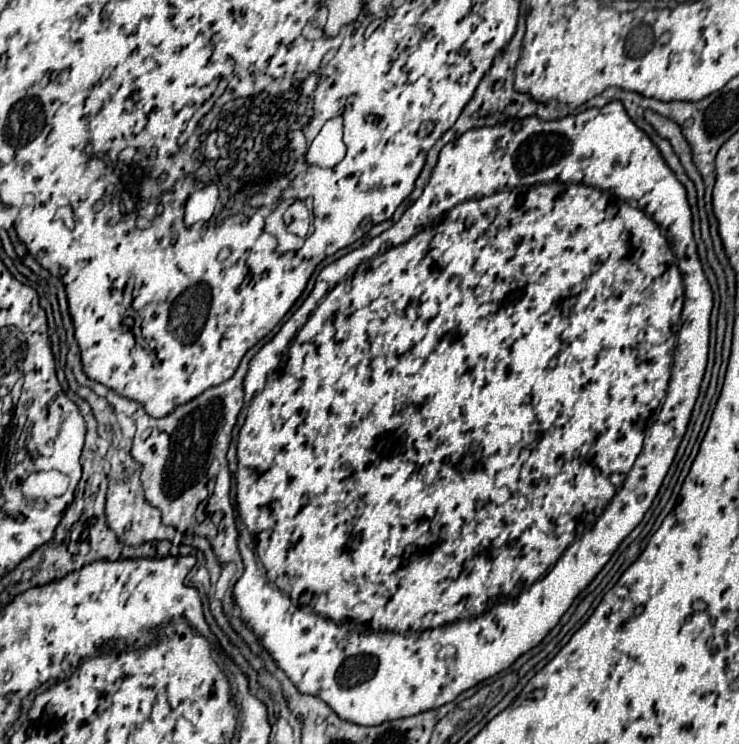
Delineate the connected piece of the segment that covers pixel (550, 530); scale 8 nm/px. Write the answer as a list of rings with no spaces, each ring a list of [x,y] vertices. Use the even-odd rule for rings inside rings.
[[[612,101],[612,103],[604,105],[602,109],[586,109],[578,115],[566,115],[566,117],[556,119],[556,121],[542,121],[538,117],[510,119],[502,125],[470,129],[462,137],[458,137],[458,141],[450,141],[448,145],[444,145],[440,151],[438,163],[432,171],[432,177],[430,177],[428,185],[424,187],[422,197],[418,201],[414,201],[390,229],[386,229],[378,237],[370,239],[370,243],[364,243],[362,247],[350,251],[348,255],[328,263],[320,271],[312,293],[304,299],[304,303],[298,307],[298,311],[280,327],[280,331],[252,357],[246,379],[244,379],[243,407],[236,423],[236,427],[242,425],[240,433],[238,433],[238,449],[237,443],[230,443],[226,456],[230,472],[236,472],[236,487],[238,487],[236,503],[238,503],[238,511],[240,511],[240,519],[242,519],[241,521],[238,518],[238,526],[244,526],[248,529],[252,543],[254,543],[254,549],[240,550],[247,549],[248,545],[239,539],[240,555],[243,554],[244,557],[244,553],[253,553],[253,551],[254,555],[250,555],[252,559],[243,559],[244,564],[246,561],[244,573],[236,581],[232,593],[234,593],[236,605],[242,611],[242,619],[246,621],[246,625],[250,629],[254,629],[254,633],[258,635],[262,645],[268,649],[268,653],[274,657],[278,667],[294,681],[296,689],[300,693],[320,697],[344,721],[350,721],[356,725],[382,725],[386,721],[412,717],[412,715],[418,715],[418,713],[424,713],[424,711],[430,711],[430,709],[436,709],[436,707],[442,707],[442,705],[454,701],[466,689],[470,689],[470,687],[482,683],[484,679],[508,669],[520,655],[524,655],[526,651],[536,647],[556,627],[560,617],[572,605],[572,601],[590,585],[590,581],[610,561],[610,557],[614,555],[618,545],[642,521],[644,513],[652,505],[652,501],[654,501],[654,497],[656,497],[656,493],[658,493],[658,489],[660,489],[660,485],[662,485],[662,481],[672,465],[676,449],[686,433],[690,413],[694,409],[694,403],[696,403],[696,397],[700,391],[702,375],[706,369],[706,357],[708,357],[710,311],[712,311],[712,291],[710,291],[708,279],[702,271],[702,264],[698,259],[698,253],[696,253],[696,241],[692,235],[692,213],[690,213],[690,205],[686,199],[686,189],[682,189],[682,183],[674,177],[674,173],[666,165],[666,161],[662,161],[662,155],[658,153],[658,147],[650,141],[650,137],[646,137],[646,133],[642,133],[642,129],[638,129],[634,125],[634,121],[630,121],[630,117],[626,115],[620,101]],[[628,471],[630,471],[630,493],[620,493],[618,487],[624,483]],[[464,615],[470,617],[468,627],[454,631],[452,625],[456,621],[460,621],[460,617],[464,617]],[[444,645],[454,645],[456,653],[450,657],[438,655]]]

